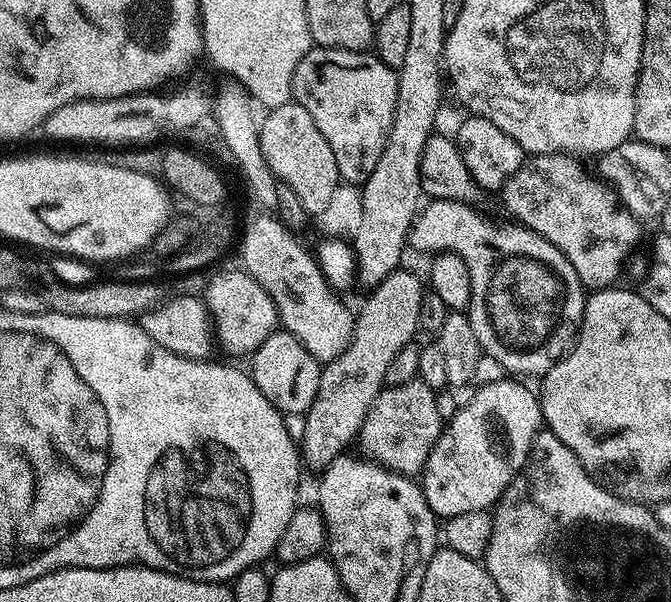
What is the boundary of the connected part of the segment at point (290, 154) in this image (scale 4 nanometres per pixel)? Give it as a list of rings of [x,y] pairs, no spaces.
[[[278,104],[269,112],[272,113],[265,120],[263,117],[259,121],[263,160],[268,163],[269,173],[276,175],[285,189],[297,195],[309,217],[316,218],[329,205],[331,194],[342,183],[338,162],[334,162],[334,150],[330,150],[330,142],[322,138],[318,126],[314,126],[314,118],[310,118],[300,104]]]

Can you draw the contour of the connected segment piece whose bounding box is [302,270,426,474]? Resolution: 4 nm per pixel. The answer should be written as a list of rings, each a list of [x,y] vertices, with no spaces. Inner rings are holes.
[[[404,271],[392,272],[384,281],[367,293],[368,297],[365,298],[364,305],[361,306],[360,312],[358,308],[354,316],[356,325],[352,331],[351,342],[346,346],[346,350],[342,350],[342,354],[338,354],[338,358],[334,358],[320,369],[318,394],[314,394],[314,402],[310,406],[310,410],[304,413],[306,430],[302,441],[303,463],[307,467],[309,464],[314,470],[313,473],[323,472],[339,456],[345,455],[351,449],[348,448],[351,444],[353,447],[354,441],[360,435],[360,427],[364,424],[370,406],[376,401],[376,396],[381,390],[386,387],[384,382],[386,369],[390,366],[394,354],[398,354],[398,350],[402,350],[402,346],[413,343],[414,337],[412,335],[418,332],[416,325],[418,308],[422,303],[422,296],[426,288],[422,280],[422,285],[420,285],[420,280],[414,273]]]

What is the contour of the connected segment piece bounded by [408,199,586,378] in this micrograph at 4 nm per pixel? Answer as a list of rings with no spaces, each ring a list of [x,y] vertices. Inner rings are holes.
[[[429,199],[427,203],[428,205],[425,208],[423,205],[419,209],[416,219],[412,221],[412,229],[408,231],[408,244],[411,247],[416,247],[420,252],[428,252],[427,254],[435,254],[437,252],[456,252],[459,254],[462,262],[466,262],[466,266],[470,266],[470,290],[472,293],[470,294],[466,315],[470,326],[474,326],[474,338],[478,338],[481,353],[494,358],[494,362],[498,362],[503,366],[505,373],[515,374],[520,378],[528,378],[524,376],[543,377],[544,373],[550,371],[567,354],[569,348],[576,343],[576,333],[580,331],[580,323],[584,317],[586,289],[580,283],[572,263],[566,258],[566,254],[562,254],[562,250],[558,250],[558,246],[546,242],[546,238],[534,234],[534,230],[525,228],[523,224],[515,222],[508,222],[508,225],[495,224],[494,221],[487,220],[482,213],[475,212],[477,209],[473,205],[464,204],[460,200]]]

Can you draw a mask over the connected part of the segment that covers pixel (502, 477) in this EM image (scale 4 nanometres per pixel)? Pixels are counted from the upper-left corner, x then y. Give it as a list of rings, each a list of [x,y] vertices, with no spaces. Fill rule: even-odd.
[[[505,378],[493,384],[479,385],[475,389],[477,392],[459,405],[452,420],[443,425],[422,473],[424,497],[437,518],[466,514],[470,510],[489,511],[527,464],[534,438],[542,430],[542,417],[537,393],[524,384],[527,383],[516,378]]]

